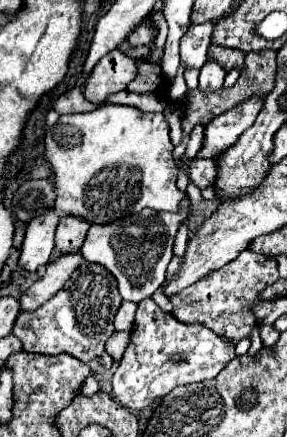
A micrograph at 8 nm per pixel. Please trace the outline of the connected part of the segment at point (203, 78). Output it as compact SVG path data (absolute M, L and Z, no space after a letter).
M207 62L201 68L199 74L199 90L201 92L215 92L223 86L223 78L225 78L225 70L217 64L217 62Z

